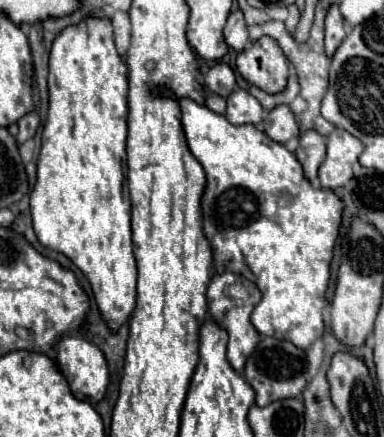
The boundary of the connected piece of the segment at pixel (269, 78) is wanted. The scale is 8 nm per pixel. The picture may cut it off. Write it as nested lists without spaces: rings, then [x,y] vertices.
[[[260,37],[252,41],[236,57],[236,69],[240,75],[266,93],[280,93],[288,79],[288,59],[280,45],[272,37]]]

